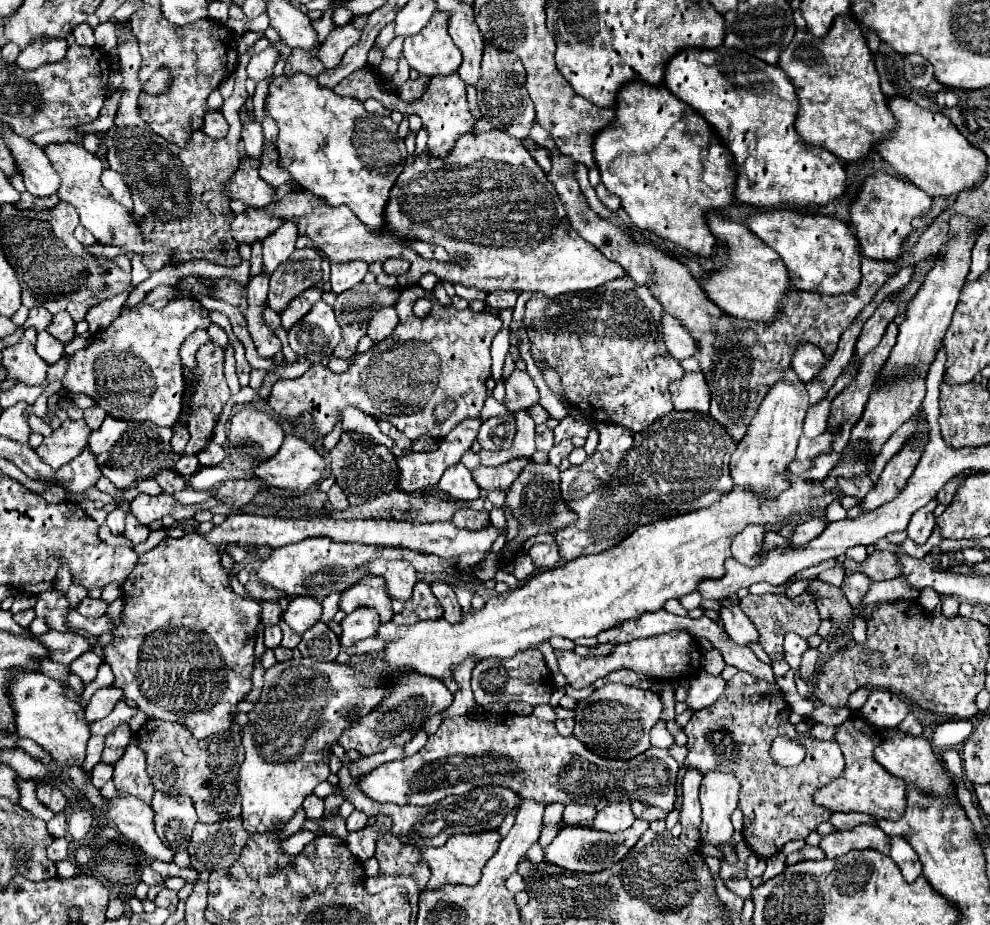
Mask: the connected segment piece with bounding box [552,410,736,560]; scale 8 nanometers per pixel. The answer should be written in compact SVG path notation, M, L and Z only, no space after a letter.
M672 410L642 432L630 432L626 428L618 428L616 424L598 424L596 432L600 436L596 454L582 466L572 466L560 474L560 494L566 506L578 516L574 524L552 534L560 546L562 560L604 552L628 538L638 526L664 518L668 510L682 514L706 508L732 488L730 456L736 442L710 414Z

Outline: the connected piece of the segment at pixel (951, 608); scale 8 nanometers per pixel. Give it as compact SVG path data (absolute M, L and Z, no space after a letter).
M956 596L942 598L942 614L946 614L946 618L956 618L958 606L960 606L960 598L956 598Z

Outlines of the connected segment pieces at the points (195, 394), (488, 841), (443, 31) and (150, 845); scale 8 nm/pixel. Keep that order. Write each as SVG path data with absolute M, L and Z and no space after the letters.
M206 342L204 346L200 346L196 352L196 368L192 370L190 380L192 380L192 390L188 392L188 398L186 398L186 412L188 412L186 424L190 430L190 442L184 450L184 454L188 454L188 456L198 454L208 446L216 420L218 420L224 404L230 398L230 390L224 380L224 348L214 342Z
M488 830L480 834L454 834L450 840L440 848L426 848L422 850L422 856L430 864L432 878L428 882L428 888L442 888L446 884L462 884L462 886L476 886L482 876L484 864L494 856L498 850L502 836L498 830Z
M436 12L420 34L406 36L404 56L408 64L424 76L450 74L460 68L462 54L448 36L446 12Z
M118 792L118 796L110 800L100 814L108 818L126 840L140 846L148 856L162 862L172 862L172 850L166 848L154 832L154 812L148 804L142 804L142 800L126 792Z

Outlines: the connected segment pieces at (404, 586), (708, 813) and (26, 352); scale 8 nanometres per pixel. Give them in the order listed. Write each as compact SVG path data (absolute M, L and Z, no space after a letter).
M382 558L366 564L366 570L386 580L386 592L392 600L406 602L412 598L412 590L414 590L414 584L418 582L418 574L410 562Z
M706 772L700 786L702 802L702 826L700 838L704 846L722 846L732 842L732 822L730 816L738 806L740 782L732 774Z
M28 328L22 340L2 350L2 366L8 370L8 378L28 386L38 386L46 380L48 364L34 350L36 330Z

